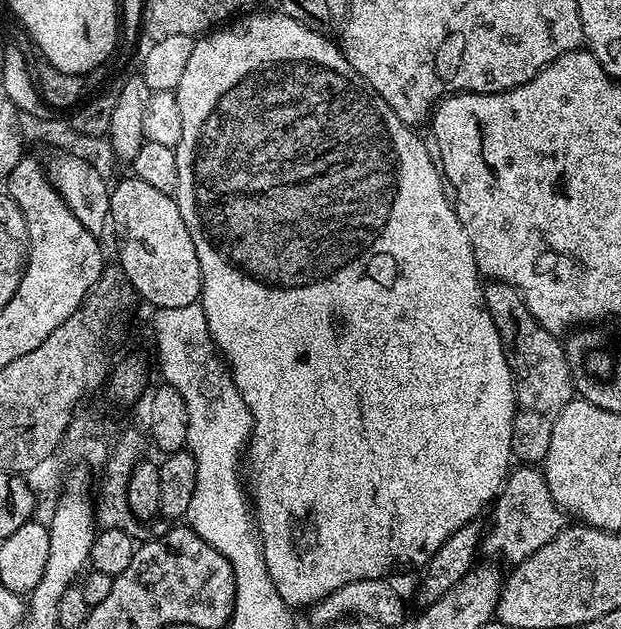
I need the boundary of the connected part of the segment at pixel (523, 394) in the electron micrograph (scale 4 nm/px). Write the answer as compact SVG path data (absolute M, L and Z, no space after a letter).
M490 281L485 284L484 294L486 308L500 333L506 360L514 374L512 456L519 464L538 465L548 453L556 417L564 413L564 405L568 405L576 395L566 348L559 336L544 329L544 325L532 317L522 295L512 285Z

